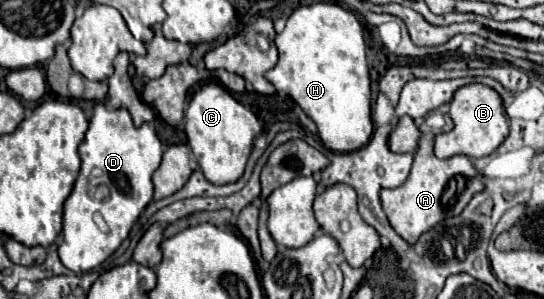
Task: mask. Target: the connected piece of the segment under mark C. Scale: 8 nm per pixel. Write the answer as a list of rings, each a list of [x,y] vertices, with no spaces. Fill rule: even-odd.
[[[208,82],[202,84],[200,90],[192,96],[186,108],[184,122],[186,122],[184,132],[188,144],[206,180],[210,184],[236,182],[244,174],[246,162],[254,146],[254,138],[262,132],[262,126],[251,108],[238,102],[224,86]]]

